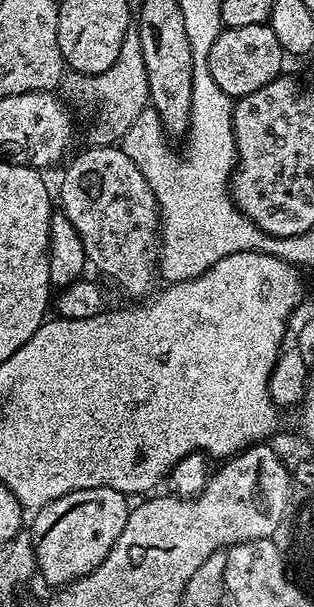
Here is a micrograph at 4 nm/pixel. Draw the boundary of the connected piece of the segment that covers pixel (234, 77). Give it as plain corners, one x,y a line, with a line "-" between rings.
267,23
224,27
217,41
213,41
213,49
209,49
207,54
209,77
213,77
213,81
217,81
217,89
230,95
232,100
253,93
269,81
278,79
284,70
283,59
285,53
281,49
281,41
277,41
277,36

